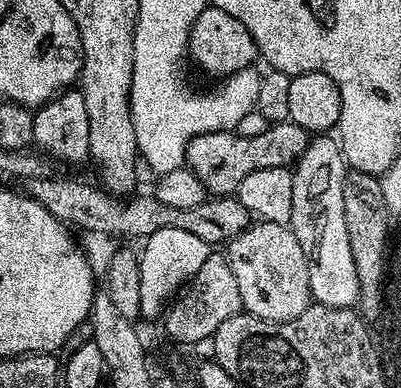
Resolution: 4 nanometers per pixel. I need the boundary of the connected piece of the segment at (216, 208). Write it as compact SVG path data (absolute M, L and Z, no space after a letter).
M55 178L26 180L26 194L30 195L33 201L37 201L37 205L49 209L49 213L53 213L53 217L57 217L60 223L68 228L80 227L81 230L92 231L95 235L112 235L113 238L119 239L115 241L144 241L159 229L183 229L209 245L226 245L253 222L251 212L245 209L245 205L241 205L235 195L209 197L201 205L193 205L193 209L178 211L173 209L173 205L157 201L151 193L120 197L104 191L102 186L94 182L91 184L82 183L79 179Z

